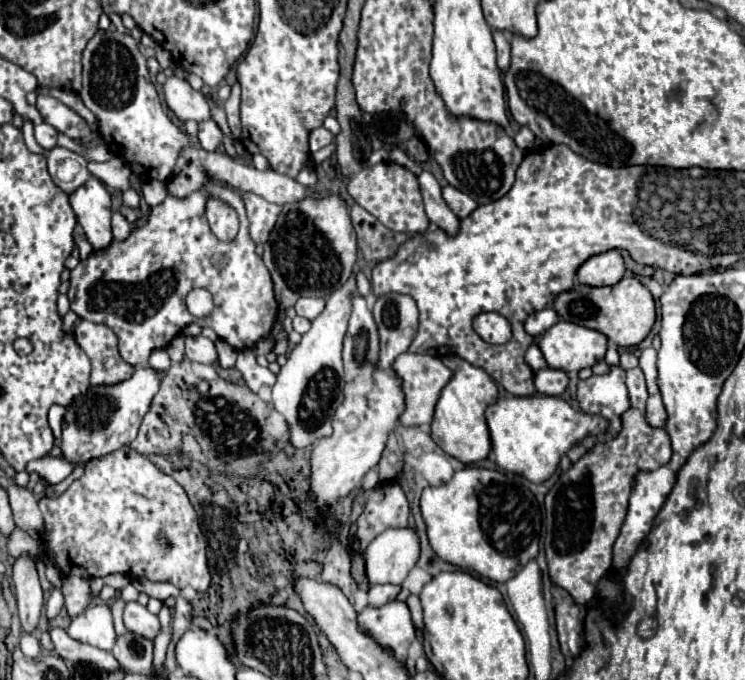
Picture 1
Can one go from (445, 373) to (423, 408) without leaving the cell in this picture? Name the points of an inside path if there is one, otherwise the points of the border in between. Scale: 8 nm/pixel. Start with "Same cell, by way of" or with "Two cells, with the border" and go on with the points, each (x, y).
Same cell, by way of (430, 392)

